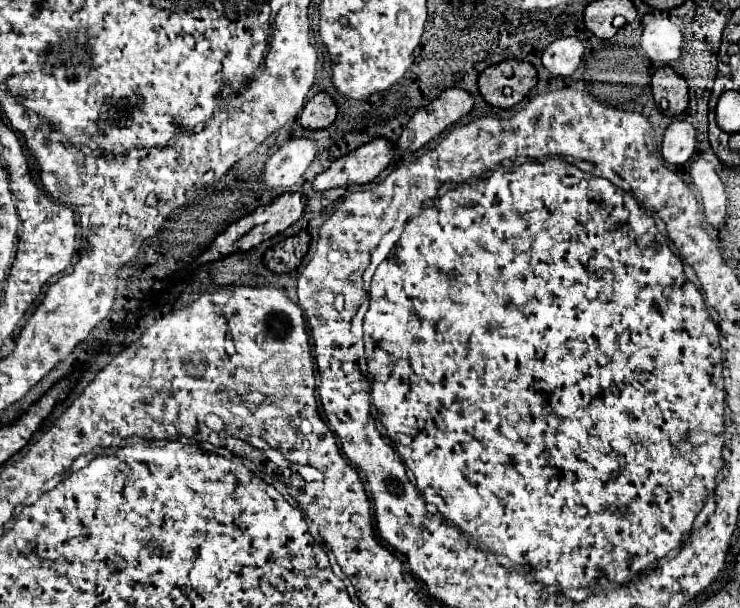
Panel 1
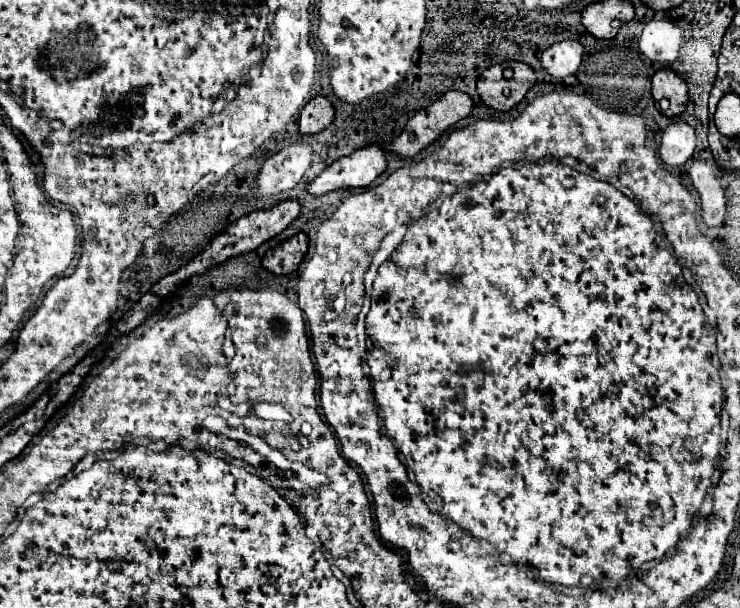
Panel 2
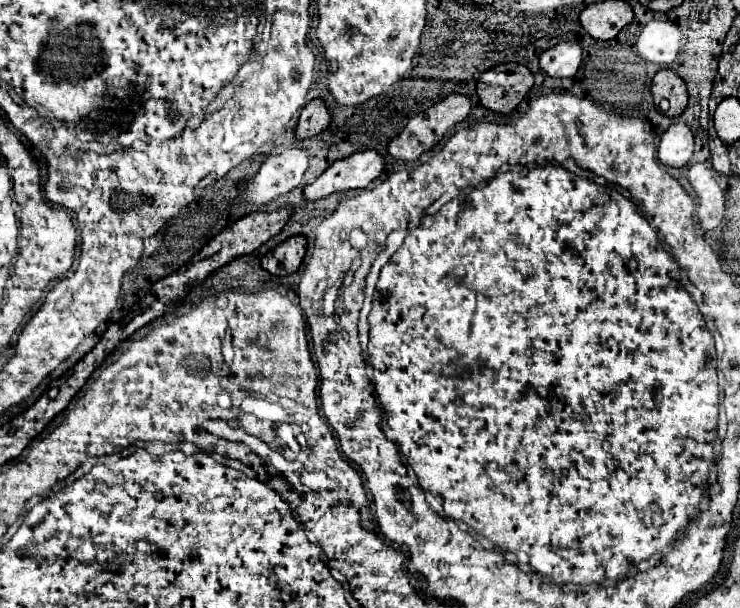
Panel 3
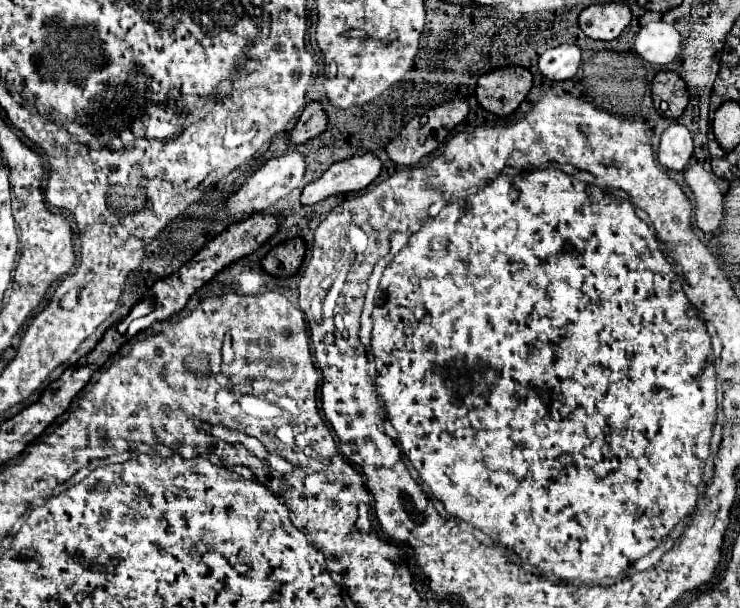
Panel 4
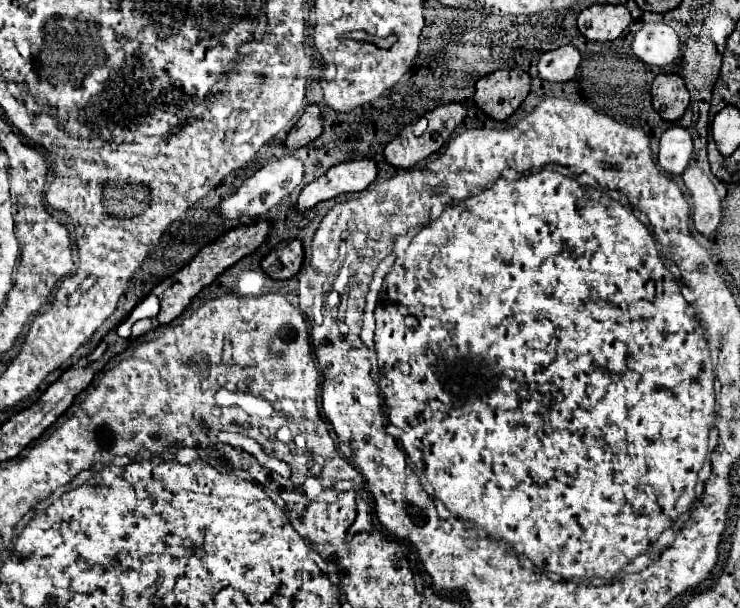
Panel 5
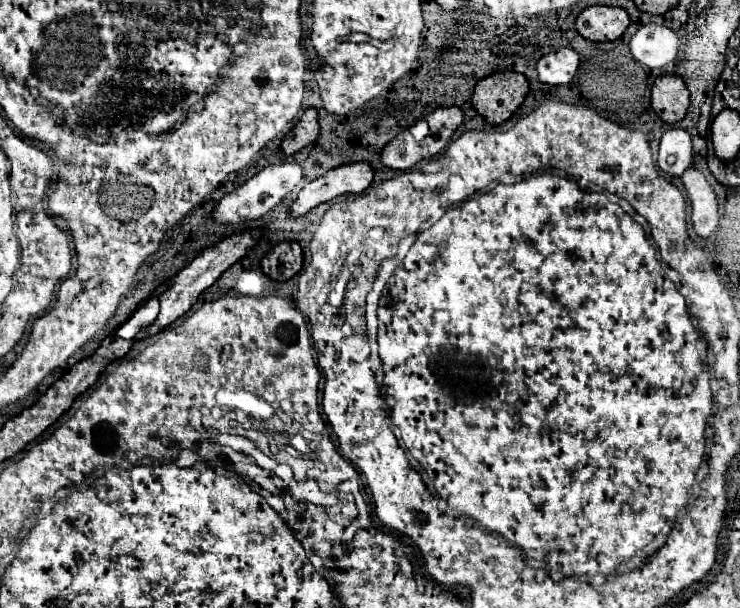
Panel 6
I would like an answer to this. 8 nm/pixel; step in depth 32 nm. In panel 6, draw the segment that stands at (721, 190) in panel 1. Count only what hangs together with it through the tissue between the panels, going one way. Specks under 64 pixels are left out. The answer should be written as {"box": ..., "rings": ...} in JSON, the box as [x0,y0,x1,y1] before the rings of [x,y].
{"box":[682,166,720,238],"rings":[[[690,166],[688,172],[682,174],[682,182],[686,186],[688,198],[692,202],[692,224],[698,236],[708,238],[720,220],[720,212],[718,212],[718,196],[712,190],[712,186],[708,184],[708,180],[704,178],[704,174]]]}

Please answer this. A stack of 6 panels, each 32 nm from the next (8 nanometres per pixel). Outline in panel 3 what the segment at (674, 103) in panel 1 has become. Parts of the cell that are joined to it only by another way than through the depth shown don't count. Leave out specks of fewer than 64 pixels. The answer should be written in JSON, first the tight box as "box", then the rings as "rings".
{"box":[652,68,688,118],"rings":[[[668,68],[656,72],[656,76],[652,80],[652,96],[654,96],[656,106],[664,98],[670,102],[670,108],[664,112],[668,118],[680,116],[688,104],[688,92],[686,92],[684,80]]]}

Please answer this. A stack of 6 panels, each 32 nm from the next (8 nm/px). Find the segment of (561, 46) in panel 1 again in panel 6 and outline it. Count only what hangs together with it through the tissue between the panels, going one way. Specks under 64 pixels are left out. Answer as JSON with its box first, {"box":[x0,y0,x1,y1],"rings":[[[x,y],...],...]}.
{"box":[538,48,580,86],"rings":[[[560,48],[538,60],[538,80],[550,86],[562,86],[572,82],[580,64],[580,56],[572,48]]]}

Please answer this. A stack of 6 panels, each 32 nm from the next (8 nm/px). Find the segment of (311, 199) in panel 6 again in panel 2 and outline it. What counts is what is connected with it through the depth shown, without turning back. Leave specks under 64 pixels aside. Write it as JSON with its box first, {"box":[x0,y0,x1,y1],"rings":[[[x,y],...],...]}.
{"box":[308,144,388,196],"rings":[[[378,144],[364,146],[350,156],[344,156],[330,164],[320,176],[316,176],[308,190],[314,196],[338,190],[338,188],[350,188],[350,186],[368,186],[374,178],[378,178],[388,164],[388,150]]]}

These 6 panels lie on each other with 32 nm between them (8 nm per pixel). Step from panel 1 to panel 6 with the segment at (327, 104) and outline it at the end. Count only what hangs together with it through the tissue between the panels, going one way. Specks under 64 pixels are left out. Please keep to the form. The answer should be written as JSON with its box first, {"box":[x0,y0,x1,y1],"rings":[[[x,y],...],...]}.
{"box":[282,108,320,154],"rings":[[[306,108],[298,124],[292,128],[292,132],[282,140],[282,152],[284,154],[294,154],[302,150],[304,146],[312,144],[320,134],[320,124],[318,124],[318,110],[316,108]]]}

